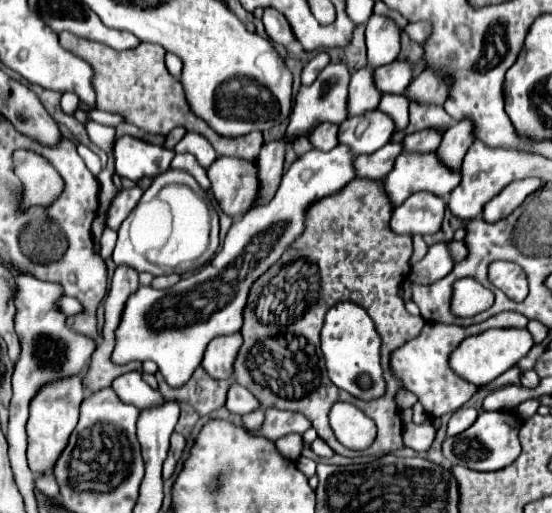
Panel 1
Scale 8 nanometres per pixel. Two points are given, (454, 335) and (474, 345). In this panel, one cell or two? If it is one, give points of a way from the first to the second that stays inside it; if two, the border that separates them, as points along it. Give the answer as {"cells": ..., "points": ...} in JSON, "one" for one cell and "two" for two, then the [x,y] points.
{"cells":"two","points":[[481,388],[464,381],[451,368],[449,364],[450,355],[465,338],[482,334],[485,330],[506,326],[526,328]]}

